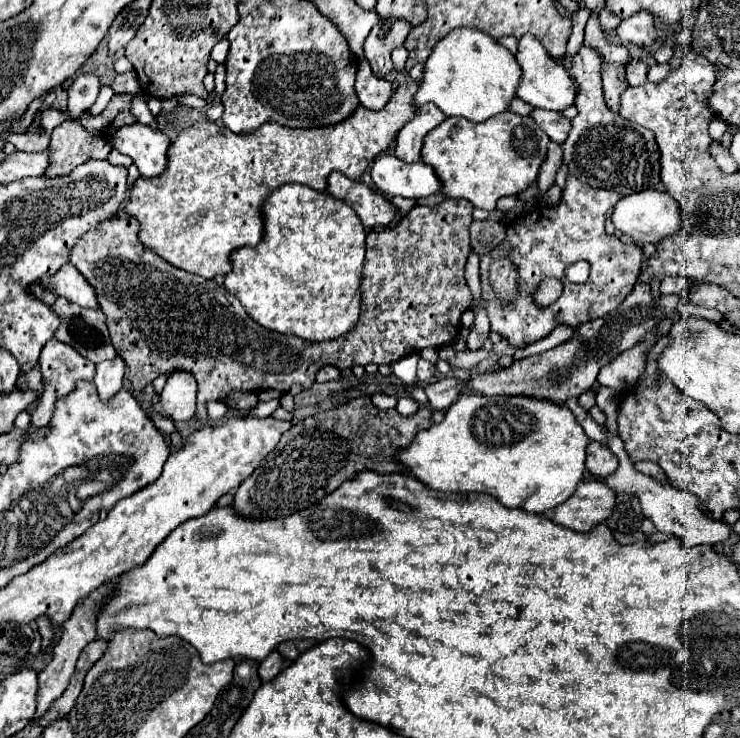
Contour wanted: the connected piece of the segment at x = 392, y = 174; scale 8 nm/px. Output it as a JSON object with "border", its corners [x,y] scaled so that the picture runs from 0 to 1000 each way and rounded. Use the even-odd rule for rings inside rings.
{"border":[[[518,207],[504,218],[501,243],[507,253],[526,267],[542,264],[553,270],[566,270],[593,262],[596,256],[585,226],[574,224],[572,218],[547,221],[526,207]]]}

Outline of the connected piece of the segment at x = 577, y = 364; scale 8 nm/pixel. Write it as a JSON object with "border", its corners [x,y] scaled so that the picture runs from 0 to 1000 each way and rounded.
{"border":[[[861,383],[855,394],[847,400],[847,405],[831,421],[826,421],[818,430],[785,438],[785,443],[777,446],[777,454],[766,465],[758,465],[750,473],[736,476],[731,481],[693,489],[693,495],[685,500],[645,508],[639,516],[631,519],[599,511],[574,524],[580,546],[588,554],[604,554],[620,538],[620,530],[626,530],[628,524],[639,524],[642,533],[647,535],[712,535],[726,541],[742,541],[750,546],[764,546],[769,538],[782,538],[788,530],[799,527],[809,500],[823,489],[828,489],[836,478],[866,465],[880,443],[891,440],[896,432],[918,430],[918,421],[912,421],[918,419],[918,408],[912,413],[909,405],[915,402],[901,400],[885,405],[874,383]]]}

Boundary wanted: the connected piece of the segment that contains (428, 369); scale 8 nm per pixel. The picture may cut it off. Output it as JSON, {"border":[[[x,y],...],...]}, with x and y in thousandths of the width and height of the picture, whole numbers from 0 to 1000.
{"border":[[[566,486],[566,492],[564,492],[564,514],[566,516],[580,516],[580,514],[585,514],[585,505],[588,505],[588,495],[582,495],[574,486]]]}

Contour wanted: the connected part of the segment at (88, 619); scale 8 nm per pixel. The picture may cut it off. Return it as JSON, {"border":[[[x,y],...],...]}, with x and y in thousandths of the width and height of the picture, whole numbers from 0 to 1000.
{"border":[[[142,793],[142,795],[134,795],[131,801],[126,801],[126,806],[120,806],[115,814],[109,814],[96,839],[85,844],[85,860],[82,860],[82,869],[77,871],[77,877],[72,879],[72,893],[69,898],[53,912],[53,934],[50,934],[50,963],[45,969],[45,974],[55,974],[55,969],[61,969],[61,963],[66,963],[66,958],[72,955],[72,950],[88,936],[88,931],[93,928],[93,920],[101,909],[101,898],[104,898],[104,890],[109,885],[109,879],[126,869],[126,860],[128,860],[128,841],[131,841],[131,831],[134,831],[134,822],[139,817],[139,812],[147,806],[147,795],[153,793]]]}

